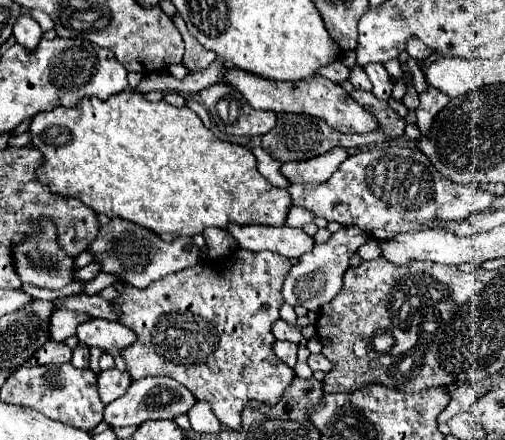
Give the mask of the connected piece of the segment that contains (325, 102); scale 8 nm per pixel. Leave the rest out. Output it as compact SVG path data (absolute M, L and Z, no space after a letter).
M227 68L227 72L223 74L223 82L227 82L229 86L233 86L235 90L239 90L245 100L249 102L251 108L255 110L271 110L271 112L299 112L299 114L309 114L315 118L325 120L331 128L335 128L337 132L367 132L367 130L375 130L375 118L371 118L369 112L365 112L357 102L353 102L349 98L349 94L339 86L333 84L327 78L321 76L311 76L311 78L303 78L299 82L271 82L267 78L259 78L251 72L239 70L239 68Z

